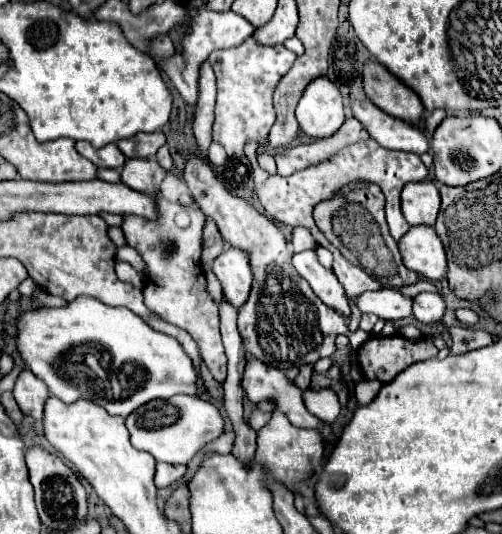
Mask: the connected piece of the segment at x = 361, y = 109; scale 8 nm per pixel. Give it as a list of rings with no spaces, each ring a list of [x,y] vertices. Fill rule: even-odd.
[[[368,99],[352,101],[350,109],[352,115],[364,125],[368,135],[376,139],[382,147],[410,151],[416,155],[422,155],[424,151],[430,149],[426,135],[418,127],[390,117],[388,113],[372,105]]]

